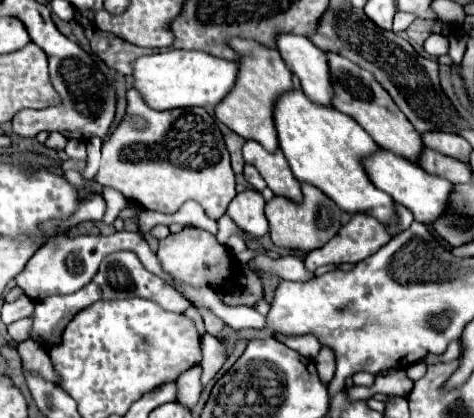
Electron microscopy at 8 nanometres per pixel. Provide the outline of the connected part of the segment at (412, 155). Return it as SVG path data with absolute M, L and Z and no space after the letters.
M328 52L326 58L328 58L332 88L334 88L334 96L332 96L334 108L348 114L348 116L352 116L372 136L372 140L380 148L386 148L386 150L390 150L394 154L400 154L400 156L404 156L412 162L418 162L418 156L424 148L420 134L412 128L412 124L408 124L408 118L400 112L400 108L396 108L394 100L376 82L372 72L360 68L358 64L350 62L344 56L338 56L334 52Z

